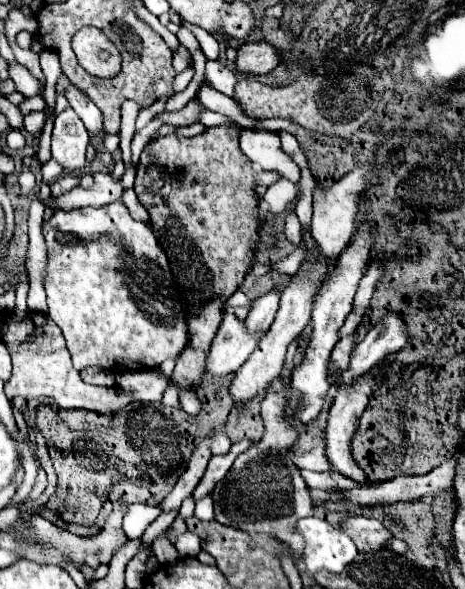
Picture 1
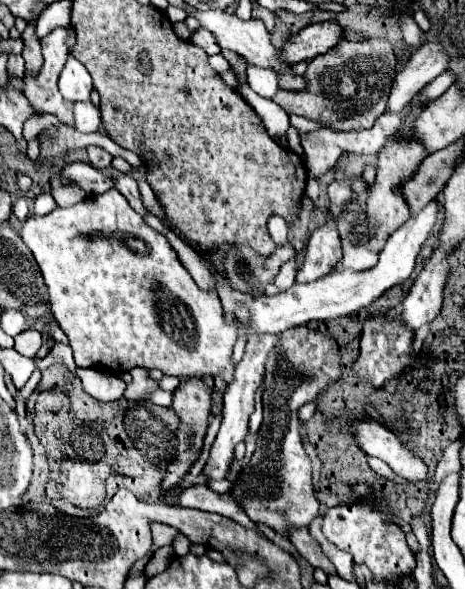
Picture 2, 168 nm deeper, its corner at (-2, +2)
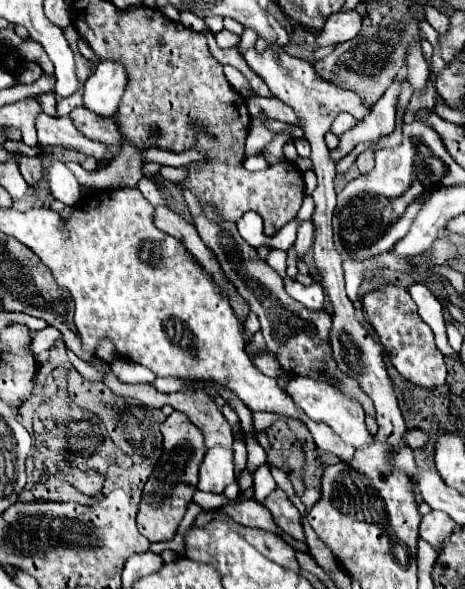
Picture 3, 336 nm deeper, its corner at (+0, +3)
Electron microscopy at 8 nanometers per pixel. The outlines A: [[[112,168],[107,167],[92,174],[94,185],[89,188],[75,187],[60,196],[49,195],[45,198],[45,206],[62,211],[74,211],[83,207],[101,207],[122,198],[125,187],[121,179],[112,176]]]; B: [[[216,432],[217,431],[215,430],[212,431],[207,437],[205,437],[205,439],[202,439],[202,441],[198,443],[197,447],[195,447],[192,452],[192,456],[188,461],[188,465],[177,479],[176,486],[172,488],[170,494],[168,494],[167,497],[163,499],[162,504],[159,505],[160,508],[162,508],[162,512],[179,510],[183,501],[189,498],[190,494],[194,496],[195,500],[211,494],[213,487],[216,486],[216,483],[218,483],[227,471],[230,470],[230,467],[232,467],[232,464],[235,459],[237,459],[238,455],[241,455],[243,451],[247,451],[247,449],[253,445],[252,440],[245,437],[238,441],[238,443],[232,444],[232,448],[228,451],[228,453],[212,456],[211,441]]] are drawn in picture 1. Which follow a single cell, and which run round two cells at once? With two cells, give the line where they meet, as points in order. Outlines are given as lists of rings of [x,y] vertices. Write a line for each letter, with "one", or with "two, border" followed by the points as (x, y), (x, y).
A: one
B: two, border (212, 456), (194, 490), (190, 493)

